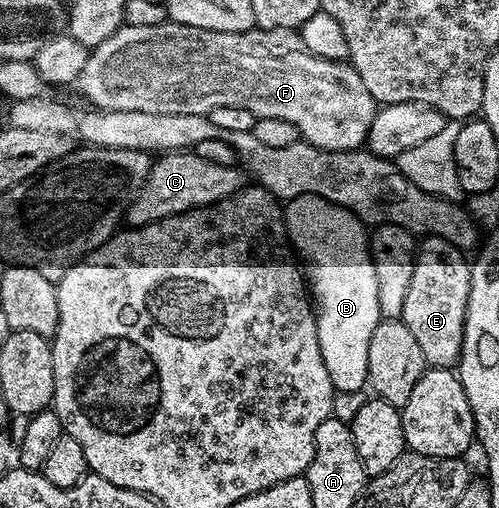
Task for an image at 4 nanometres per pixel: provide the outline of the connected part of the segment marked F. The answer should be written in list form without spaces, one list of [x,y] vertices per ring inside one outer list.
[[[165,22],[158,26],[130,26],[124,24],[113,36],[106,38],[99,46],[88,53],[86,66],[82,66],[82,74],[78,81],[78,89],[89,100],[91,107],[96,110],[142,110],[142,114],[198,114],[207,116],[216,108],[234,106],[250,110],[259,119],[278,118],[282,122],[290,122],[300,132],[300,140],[312,144],[327,152],[351,152],[359,149],[367,141],[370,122],[374,122],[378,105],[376,99],[362,86],[362,78],[353,70],[351,63],[343,60],[327,60],[318,58],[306,50],[299,31],[290,28],[251,28],[248,32],[219,32],[218,30],[202,30],[198,26],[173,24]]]

